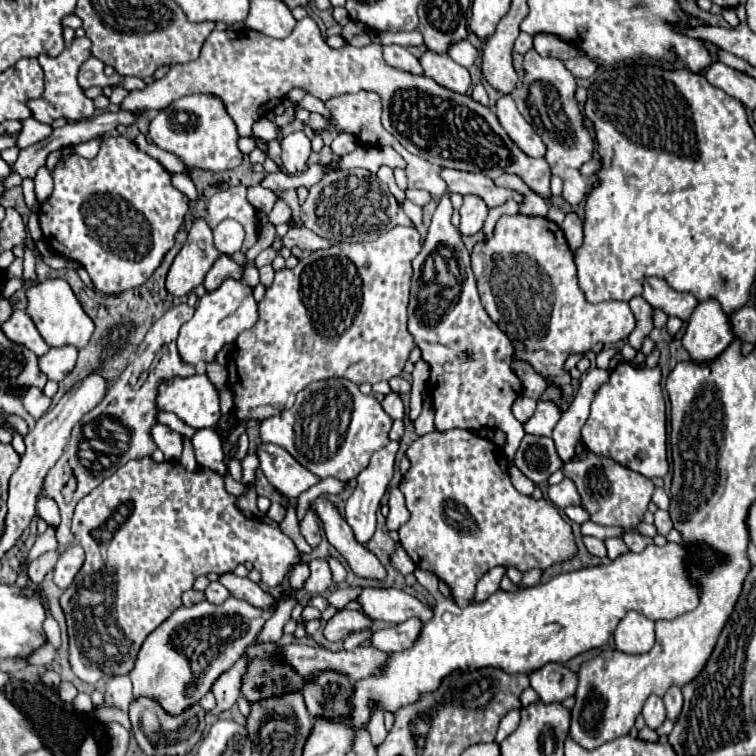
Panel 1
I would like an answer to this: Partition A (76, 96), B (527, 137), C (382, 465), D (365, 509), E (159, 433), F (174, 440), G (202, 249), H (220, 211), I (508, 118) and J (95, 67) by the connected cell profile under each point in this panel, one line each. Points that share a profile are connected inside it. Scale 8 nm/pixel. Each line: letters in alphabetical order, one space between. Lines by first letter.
A
B I
C D
E F
G
H
J

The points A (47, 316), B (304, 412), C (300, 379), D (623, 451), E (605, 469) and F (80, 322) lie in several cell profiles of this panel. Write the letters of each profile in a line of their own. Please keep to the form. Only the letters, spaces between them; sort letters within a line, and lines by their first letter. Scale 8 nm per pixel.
A F
B
C
D
E

